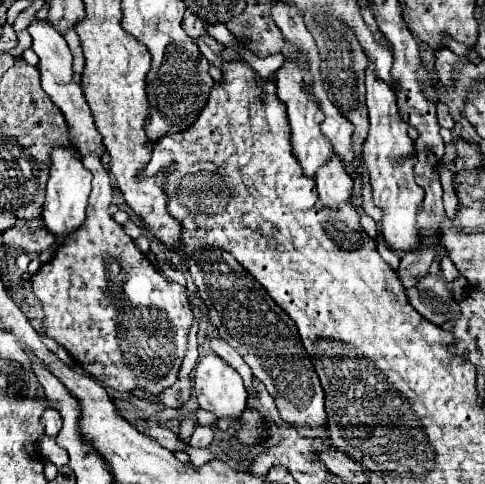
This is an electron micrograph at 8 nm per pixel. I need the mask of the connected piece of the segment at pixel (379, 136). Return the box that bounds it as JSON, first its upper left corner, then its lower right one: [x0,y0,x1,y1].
[363,66,445,260]

